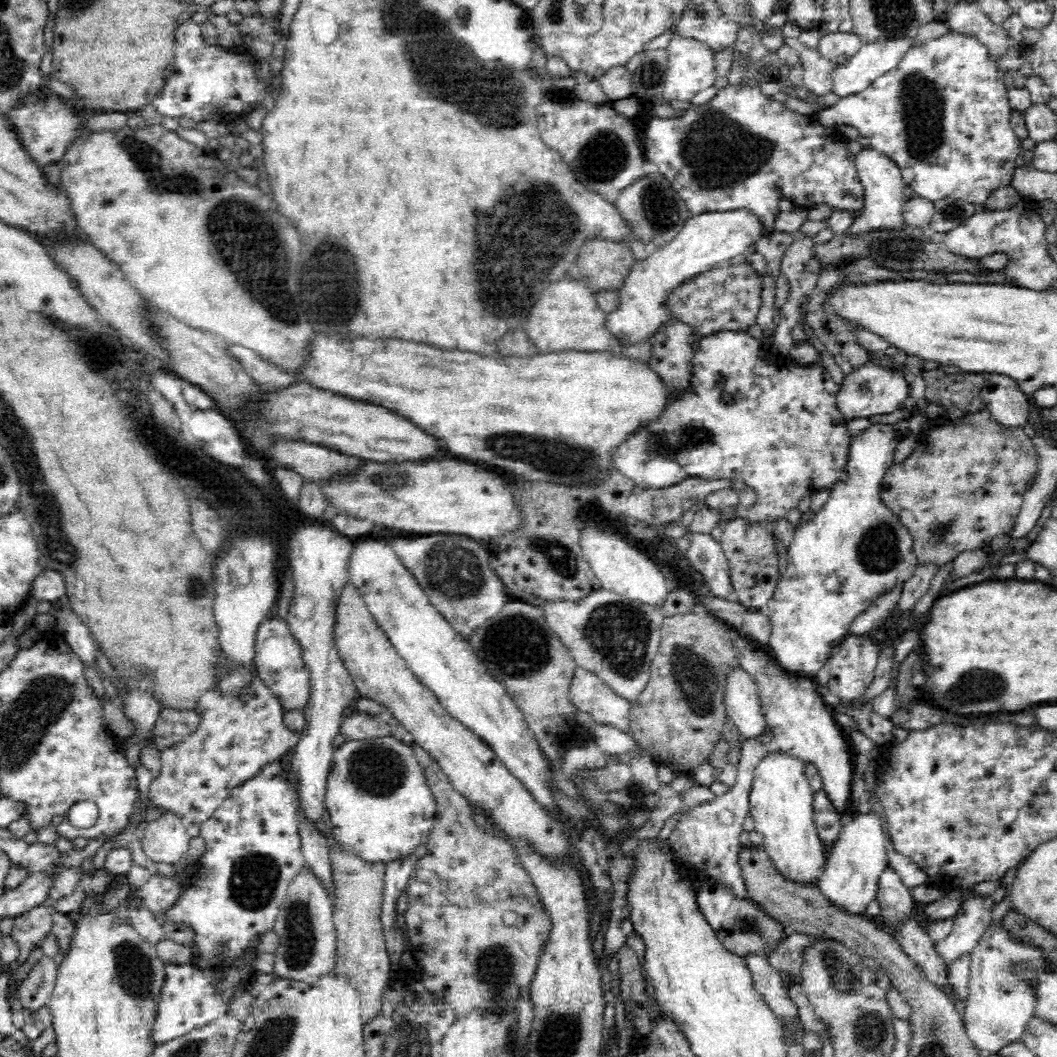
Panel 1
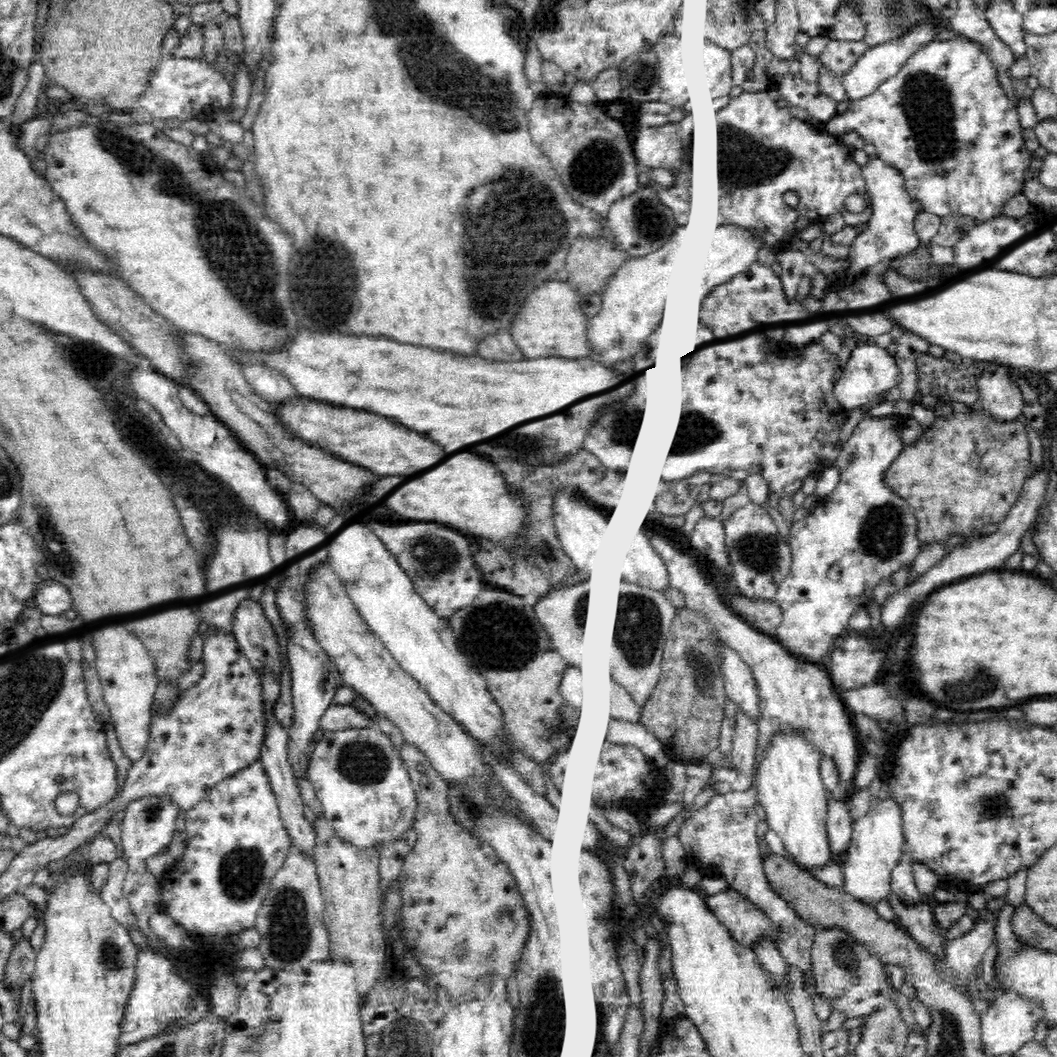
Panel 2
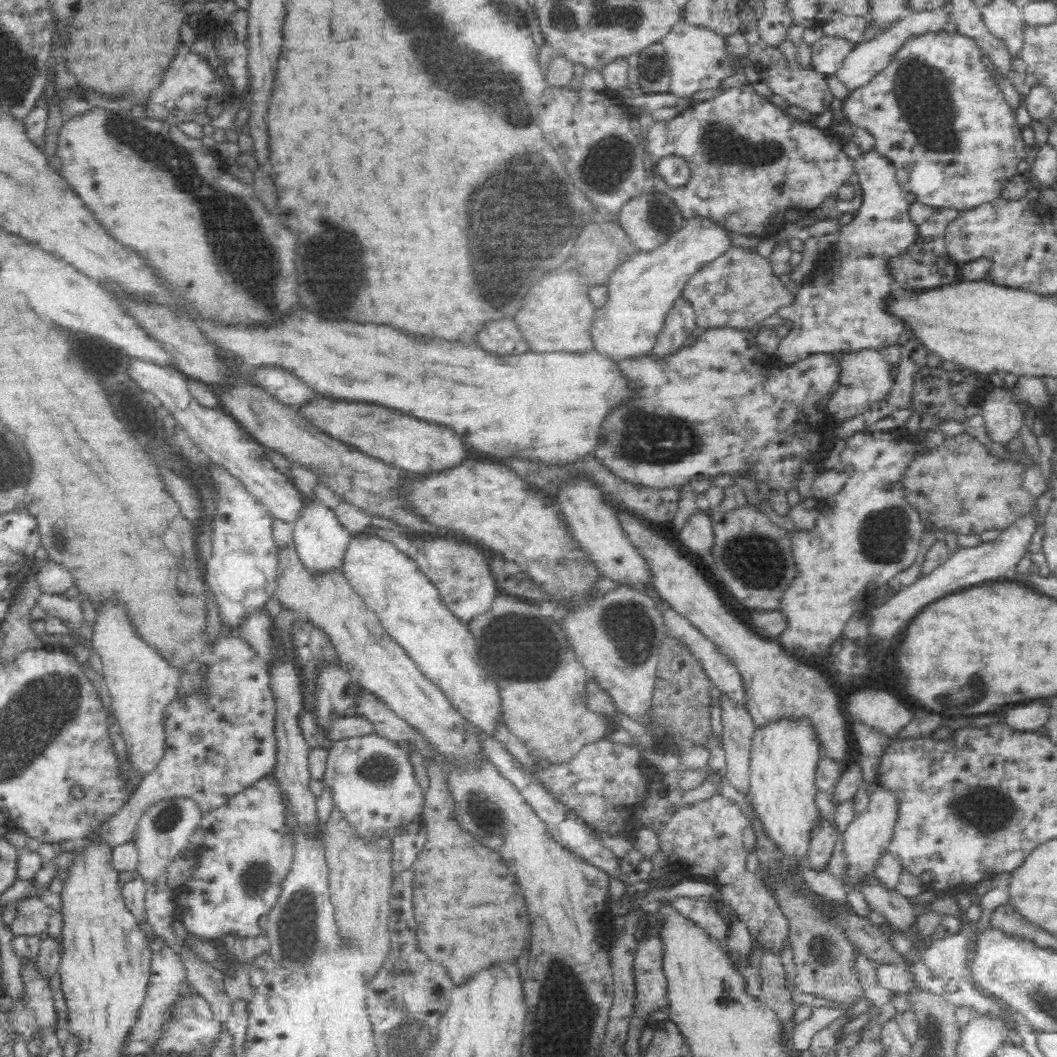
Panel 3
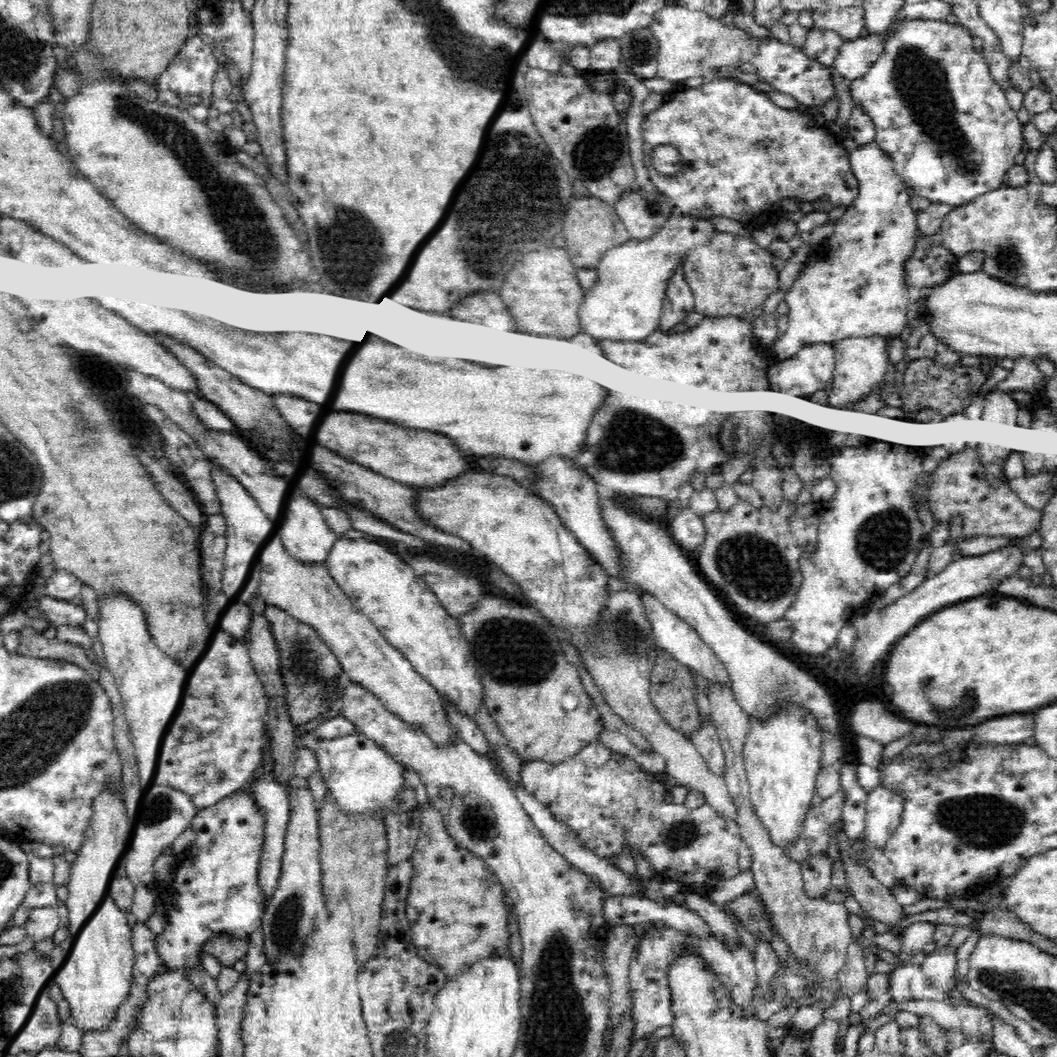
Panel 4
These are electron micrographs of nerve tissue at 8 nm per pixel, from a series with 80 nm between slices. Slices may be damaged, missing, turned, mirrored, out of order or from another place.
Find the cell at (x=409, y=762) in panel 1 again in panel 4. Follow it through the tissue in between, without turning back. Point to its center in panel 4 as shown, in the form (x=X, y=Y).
(x=364, y=778)

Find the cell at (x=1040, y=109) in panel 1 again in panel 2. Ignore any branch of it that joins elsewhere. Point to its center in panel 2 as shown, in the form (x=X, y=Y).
(x=1053, y=136)

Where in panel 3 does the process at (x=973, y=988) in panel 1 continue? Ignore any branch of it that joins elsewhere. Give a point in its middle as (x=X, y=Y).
(x=982, y=1036)

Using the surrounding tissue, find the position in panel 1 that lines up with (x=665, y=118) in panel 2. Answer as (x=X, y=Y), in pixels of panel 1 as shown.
(x=673, y=111)

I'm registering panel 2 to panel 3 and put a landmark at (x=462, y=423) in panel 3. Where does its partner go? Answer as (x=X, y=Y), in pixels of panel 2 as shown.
(x=454, y=431)

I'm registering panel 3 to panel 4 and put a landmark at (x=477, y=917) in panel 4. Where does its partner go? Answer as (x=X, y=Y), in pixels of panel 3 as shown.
(x=485, y=909)

